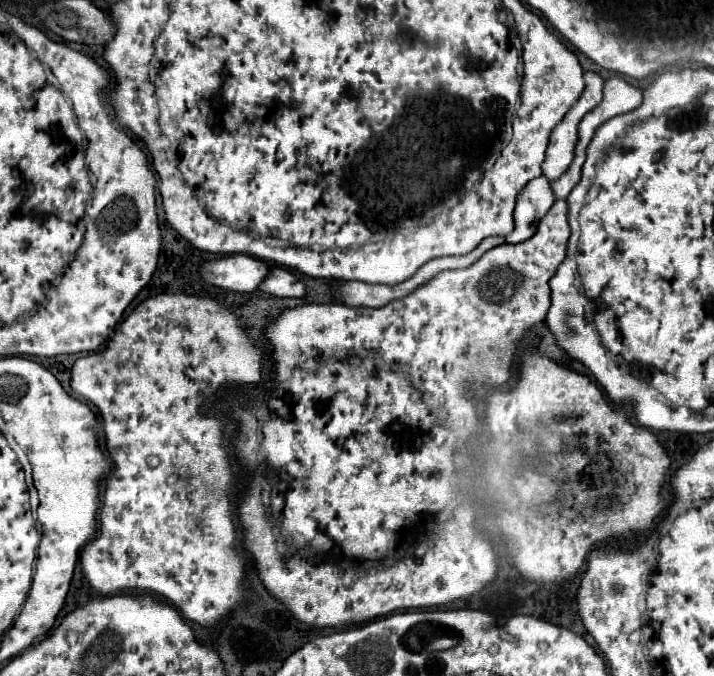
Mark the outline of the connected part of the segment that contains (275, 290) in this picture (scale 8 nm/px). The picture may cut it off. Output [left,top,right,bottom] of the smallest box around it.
[260,266,308,298]

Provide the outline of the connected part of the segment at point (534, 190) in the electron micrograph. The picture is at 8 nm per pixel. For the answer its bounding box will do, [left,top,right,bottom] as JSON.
[506,176,556,244]

